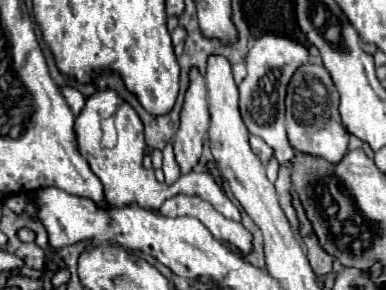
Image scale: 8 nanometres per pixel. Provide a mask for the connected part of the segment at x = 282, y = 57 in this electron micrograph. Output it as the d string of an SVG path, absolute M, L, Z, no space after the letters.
M262 36L260 40L254 42L254 46L248 52L246 58L246 66L248 66L248 76L244 78L244 82L238 86L240 90L240 112L242 112L242 120L248 128L250 134L260 136L272 150L274 156L280 162L278 172L278 180L276 180L276 190L280 196L280 204L286 212L286 218L290 220L292 228L298 228L298 220L294 214L294 208L290 204L290 158L294 156L294 148L288 144L286 138L286 130L284 130L284 96L286 96L286 86L292 78L292 74L296 72L298 66L308 62L308 50L284 36Z

